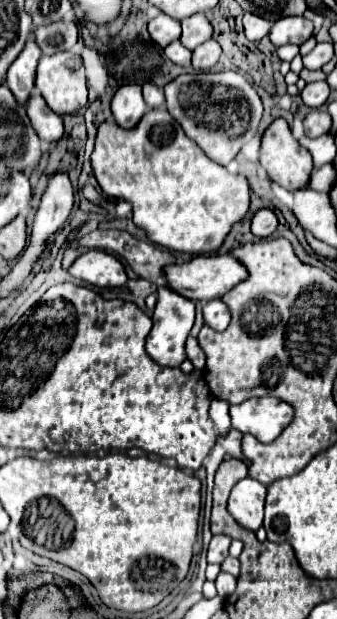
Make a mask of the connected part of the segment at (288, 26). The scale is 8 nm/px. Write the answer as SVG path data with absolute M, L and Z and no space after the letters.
M281 17L273 31L271 31L271 41L275 47L293 43L293 45L301 45L305 43L309 37L313 37L313 23L305 17Z

